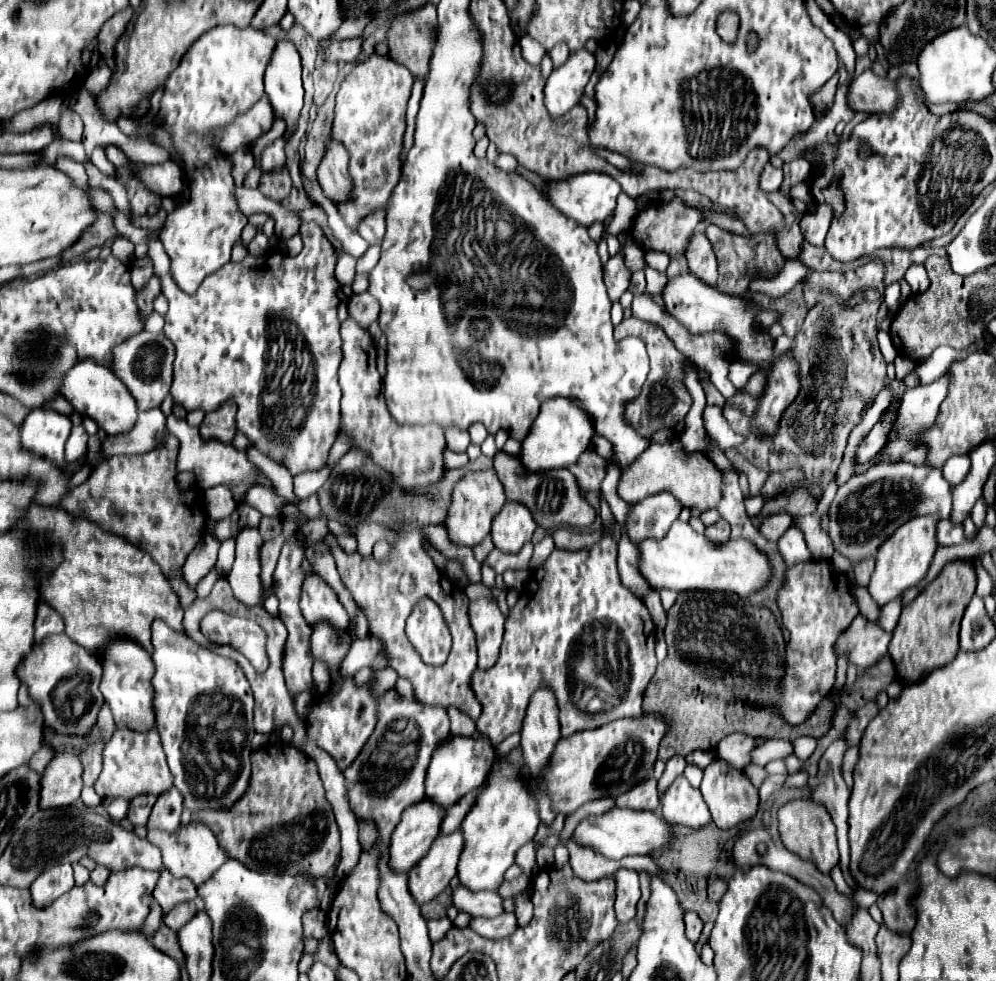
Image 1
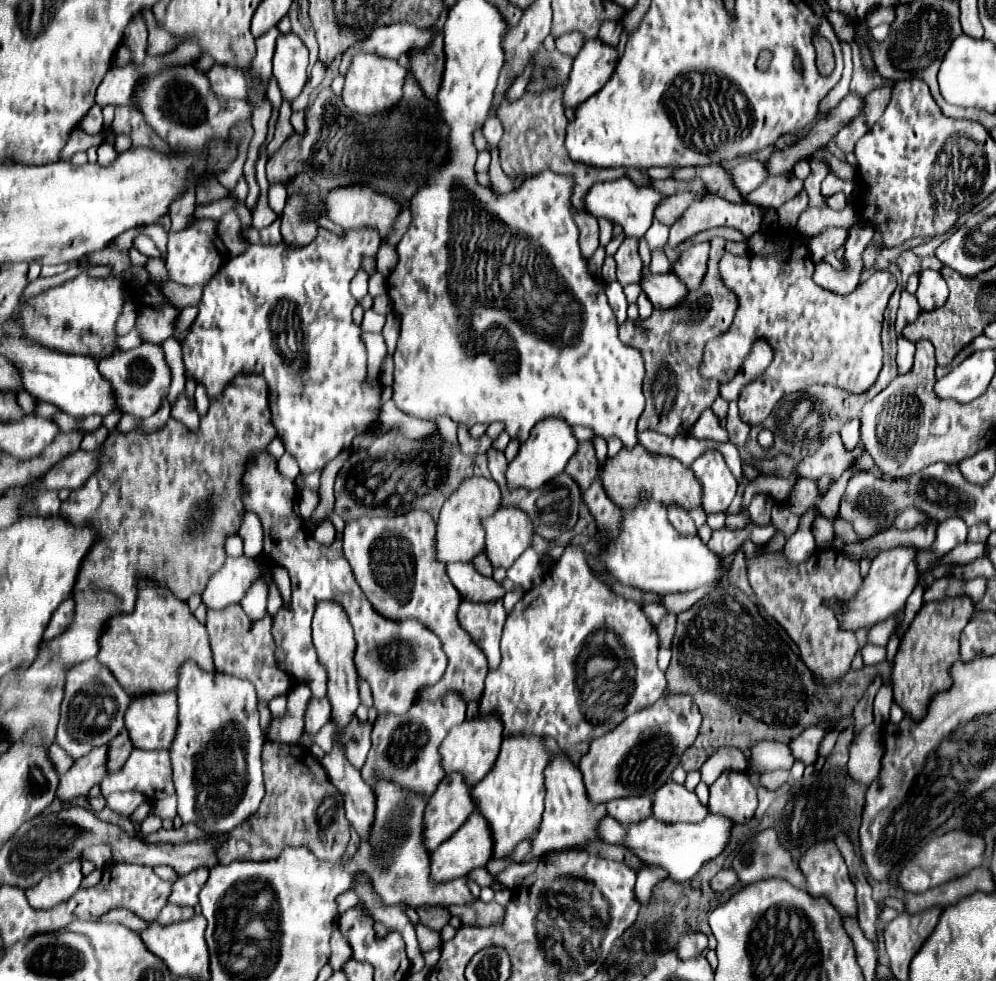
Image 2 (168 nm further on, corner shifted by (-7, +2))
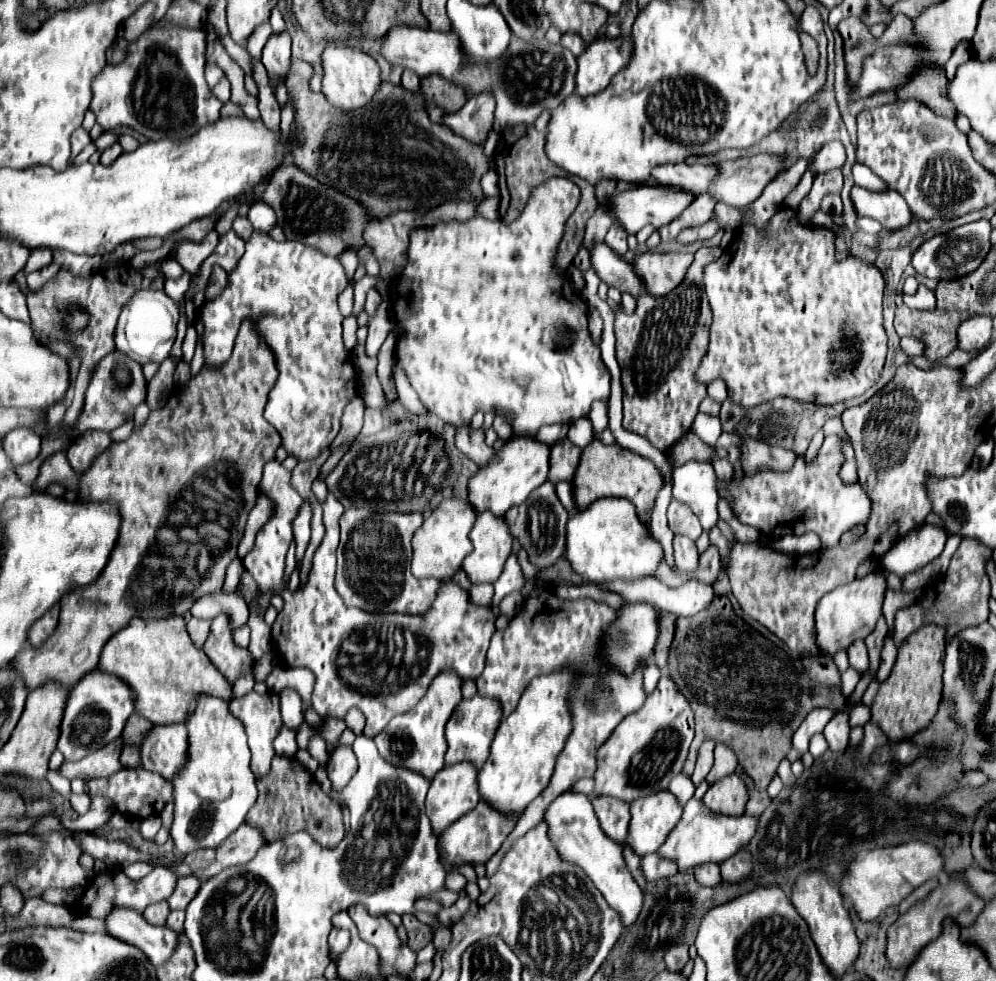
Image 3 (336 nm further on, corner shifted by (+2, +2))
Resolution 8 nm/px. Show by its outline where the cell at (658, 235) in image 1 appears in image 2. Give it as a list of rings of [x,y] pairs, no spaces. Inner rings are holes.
[[[706,195],[702,201],[698,201],[698,203],[694,203],[692,207],[688,207],[688,211],[684,213],[684,219],[680,219],[676,225],[672,225],[672,229],[670,229],[672,235],[670,235],[668,245],[670,245],[670,247],[676,247],[676,245],[680,245],[682,241],[690,239],[692,235],[702,233],[702,231],[712,229],[712,227],[720,227],[720,225],[730,225],[730,227],[738,229],[746,239],[750,239],[756,231],[760,231],[764,213],[766,213],[766,209],[760,207],[760,205],[732,203],[732,201],[726,201],[726,199],[718,197],[718,195]]]

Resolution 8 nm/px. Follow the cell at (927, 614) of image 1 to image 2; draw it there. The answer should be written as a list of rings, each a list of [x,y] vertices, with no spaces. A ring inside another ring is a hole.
[[[962,595],[962,597],[948,597],[946,601],[940,601],[940,603],[926,603],[918,611],[916,619],[912,621],[910,629],[906,631],[906,635],[900,641],[900,649],[896,653],[894,671],[892,671],[894,703],[900,705],[904,715],[912,715],[914,719],[924,719],[924,711],[928,709],[928,699],[932,699],[932,695],[936,695],[940,691],[946,691],[952,685],[948,669],[960,657],[960,653],[958,653],[958,649],[960,649],[960,633],[962,633],[962,627],[968,623],[970,615],[972,615],[972,609],[974,609],[972,599]]]

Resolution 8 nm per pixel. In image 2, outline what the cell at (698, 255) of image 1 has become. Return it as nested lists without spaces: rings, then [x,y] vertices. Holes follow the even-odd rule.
[[[700,243],[692,245],[686,251],[680,253],[676,263],[672,265],[672,271],[684,281],[688,289],[696,289],[702,283],[702,277],[706,273],[706,263],[708,263],[708,249],[710,243]]]

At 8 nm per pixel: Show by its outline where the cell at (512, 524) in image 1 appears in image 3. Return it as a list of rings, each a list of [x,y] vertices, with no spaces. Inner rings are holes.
[[[483,511],[477,515],[469,539],[473,541],[473,551],[461,567],[473,583],[495,583],[513,549],[513,535],[507,521],[491,511]]]

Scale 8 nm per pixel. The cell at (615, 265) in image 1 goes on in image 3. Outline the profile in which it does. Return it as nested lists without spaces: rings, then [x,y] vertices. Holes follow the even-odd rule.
[[[613,223],[605,237],[605,243],[621,257],[627,253],[627,233],[623,231],[623,227],[619,227],[619,223]]]

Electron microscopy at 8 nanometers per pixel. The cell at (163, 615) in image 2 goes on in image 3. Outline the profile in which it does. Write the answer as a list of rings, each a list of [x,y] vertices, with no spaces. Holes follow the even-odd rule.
[[[181,615],[143,621],[131,619],[129,627],[117,631],[103,647],[99,671],[107,671],[125,681],[135,693],[135,711],[151,723],[183,723],[187,711],[193,709],[197,693],[211,693],[223,699],[233,699],[231,685],[219,675],[207,655],[191,641],[187,623]]]

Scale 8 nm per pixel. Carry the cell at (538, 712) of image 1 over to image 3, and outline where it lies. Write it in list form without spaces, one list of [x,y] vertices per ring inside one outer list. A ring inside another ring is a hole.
[[[565,791],[547,807],[543,819],[549,827],[547,835],[553,843],[553,847],[557,849],[559,857],[579,865],[587,873],[587,877],[595,883],[595,887],[603,893],[607,903],[621,913],[623,925],[631,925],[641,911],[643,891],[639,889],[639,885],[631,877],[631,873],[623,861],[621,847],[617,843],[613,843],[603,833],[599,819],[595,817],[591,799],[587,795],[581,795],[581,793]]]

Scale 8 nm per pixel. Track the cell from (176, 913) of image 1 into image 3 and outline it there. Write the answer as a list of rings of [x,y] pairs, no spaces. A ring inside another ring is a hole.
[[[163,901],[163,903],[149,905],[149,907],[143,911],[143,917],[145,917],[149,923],[155,923],[155,925],[165,925],[165,923],[167,923],[169,913],[171,913],[171,909],[169,909],[167,901]]]

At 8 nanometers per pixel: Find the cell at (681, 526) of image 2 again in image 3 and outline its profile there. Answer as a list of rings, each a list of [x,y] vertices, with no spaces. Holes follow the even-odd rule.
[[[673,537],[673,549],[675,549],[673,553],[675,565],[685,573],[693,573],[697,567],[697,557],[699,557],[695,543],[689,537]]]

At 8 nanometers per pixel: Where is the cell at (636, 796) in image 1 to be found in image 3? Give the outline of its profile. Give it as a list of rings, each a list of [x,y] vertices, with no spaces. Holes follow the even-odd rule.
[[[593,797],[591,803],[595,807],[595,815],[597,815],[603,831],[615,843],[623,843],[627,839],[629,821],[631,821],[629,803],[615,799],[615,797]]]

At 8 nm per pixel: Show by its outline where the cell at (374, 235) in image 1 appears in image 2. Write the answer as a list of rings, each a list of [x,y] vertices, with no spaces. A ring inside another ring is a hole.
[[[320,229],[318,237],[306,245],[306,247],[292,247],[286,243],[278,243],[278,245],[250,245],[246,247],[244,253],[240,253],[238,257],[232,257],[226,265],[220,267],[220,271],[210,279],[210,283],[204,287],[204,295],[200,301],[200,313],[194,321],[194,325],[188,329],[188,337],[182,343],[182,355],[184,355],[184,363],[186,363],[186,373],[192,375],[198,383],[202,383],[208,391],[209,398],[216,398],[224,387],[238,375],[238,371],[256,371],[262,373],[268,387],[270,387],[270,401],[272,401],[272,423],[278,429],[280,439],[284,441],[286,453],[294,455],[298,465],[300,465],[300,473],[308,475],[314,471],[322,471],[324,465],[328,461],[332,461],[346,445],[352,443],[352,439],[356,435],[360,435],[368,423],[374,423],[380,415],[382,409],[382,391],[384,385],[378,379],[370,379],[368,371],[366,371],[366,347],[364,341],[360,341],[360,327],[354,325],[352,321],[352,309],[356,305],[354,297],[350,295],[350,281],[356,275],[356,271],[362,267],[362,257],[370,253],[370,257],[376,259],[378,255],[378,247],[380,247],[380,237],[374,229],[356,229],[356,231],[348,231],[346,237],[338,237],[326,229]]]

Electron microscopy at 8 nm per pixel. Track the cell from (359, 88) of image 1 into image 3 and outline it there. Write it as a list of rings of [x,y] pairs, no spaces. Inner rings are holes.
[[[331,45],[323,53],[323,67],[325,67],[323,93],[333,107],[339,107],[343,111],[359,109],[359,107],[367,105],[373,99],[373,95],[379,91],[381,69],[379,69],[377,61],[373,57],[369,57],[367,53],[363,53],[361,49]]]

